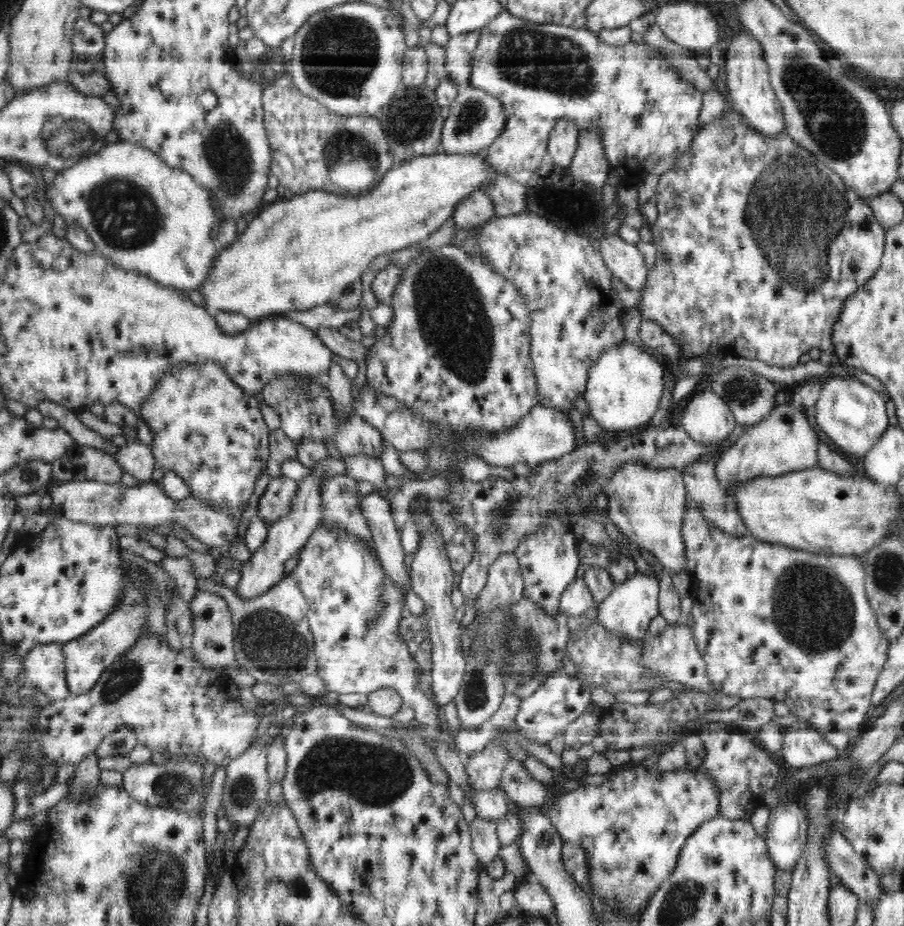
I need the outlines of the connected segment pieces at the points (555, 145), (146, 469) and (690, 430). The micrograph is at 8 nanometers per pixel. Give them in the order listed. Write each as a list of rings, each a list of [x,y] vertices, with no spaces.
[[[559,121],[550,134],[547,152],[550,153],[556,168],[569,169],[577,149],[579,132],[570,121]]]
[[[139,441],[128,442],[112,457],[126,473],[131,474],[138,481],[150,480],[152,471],[158,467],[152,449]]]
[[[708,387],[692,395],[681,413],[682,428],[698,443],[715,445],[738,433],[731,408]]]

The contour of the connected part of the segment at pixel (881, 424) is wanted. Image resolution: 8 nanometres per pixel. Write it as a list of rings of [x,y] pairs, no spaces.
[[[828,377],[814,404],[816,423],[828,438],[845,452],[862,456],[872,448],[888,428],[888,412],[882,395],[859,379]]]

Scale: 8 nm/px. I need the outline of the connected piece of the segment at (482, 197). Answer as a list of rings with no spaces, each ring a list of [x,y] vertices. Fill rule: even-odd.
[[[473,190],[454,208],[451,220],[457,228],[482,226],[493,218],[492,199],[482,190]]]

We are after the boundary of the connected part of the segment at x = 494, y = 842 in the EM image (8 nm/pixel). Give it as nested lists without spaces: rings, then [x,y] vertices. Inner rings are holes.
[[[477,814],[469,823],[472,847],[482,868],[490,866],[494,857],[503,851],[503,846],[497,837],[496,822],[494,819],[482,819]]]

